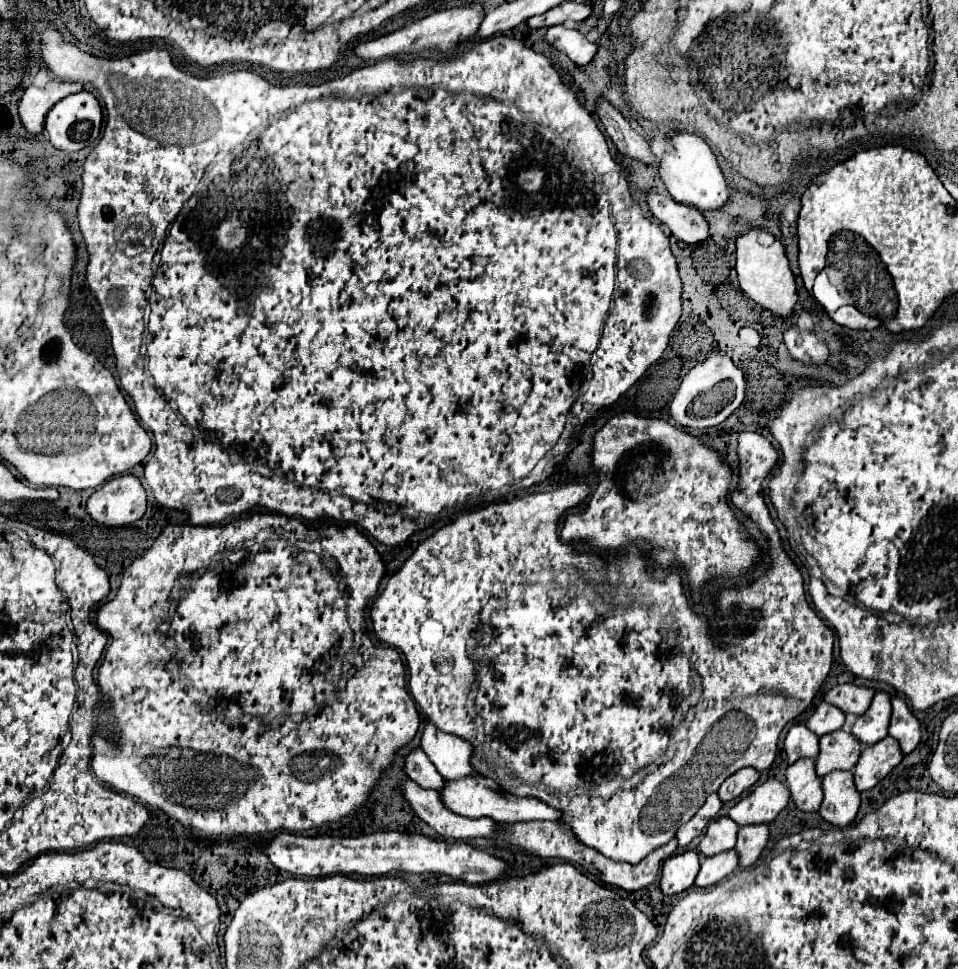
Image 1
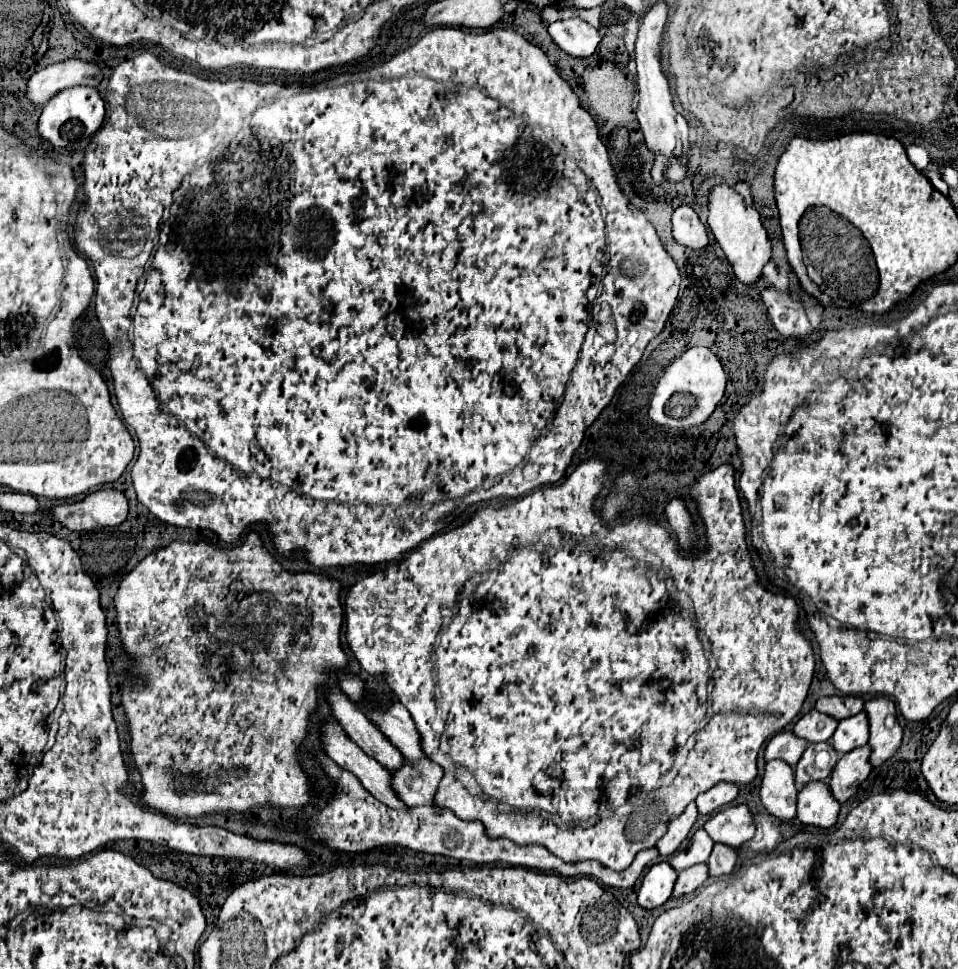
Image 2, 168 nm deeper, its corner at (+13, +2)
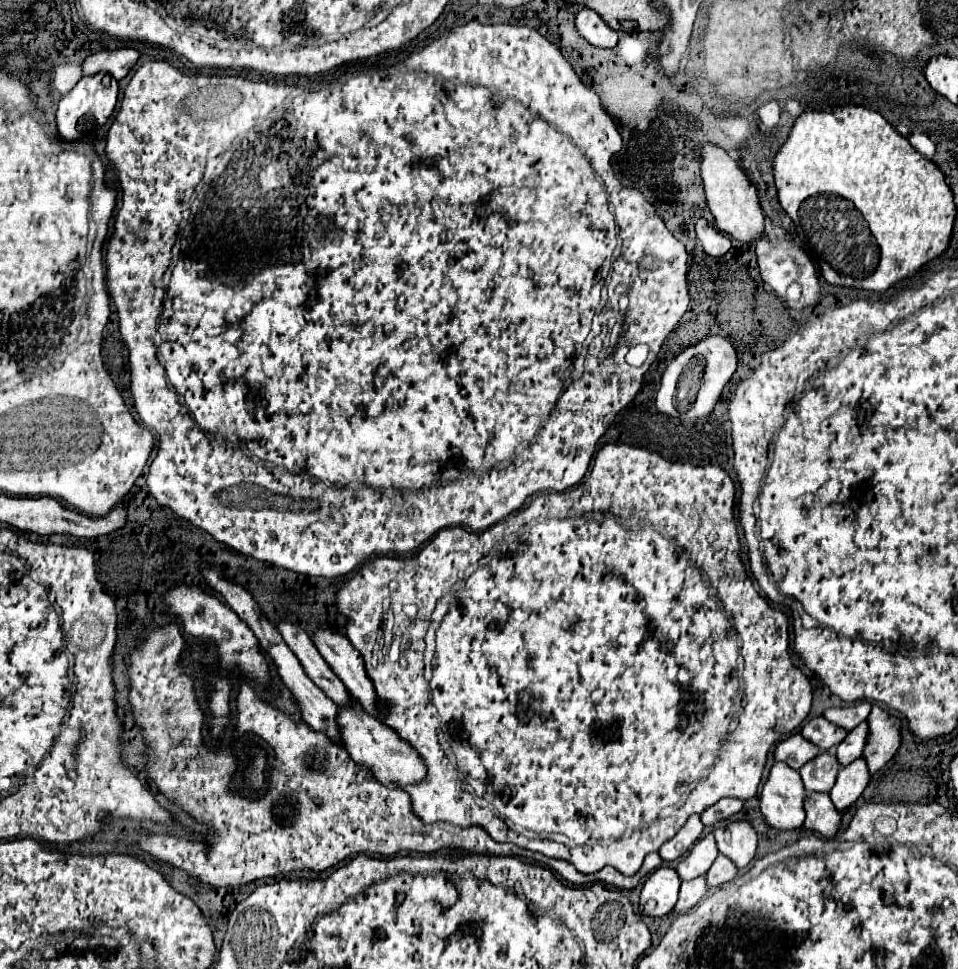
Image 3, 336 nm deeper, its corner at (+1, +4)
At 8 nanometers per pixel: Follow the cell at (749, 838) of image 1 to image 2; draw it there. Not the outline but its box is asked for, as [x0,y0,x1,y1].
[708,843,738,877]

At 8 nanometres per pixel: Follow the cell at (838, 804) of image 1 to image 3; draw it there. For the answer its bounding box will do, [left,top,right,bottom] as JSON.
[804,793,842,837]

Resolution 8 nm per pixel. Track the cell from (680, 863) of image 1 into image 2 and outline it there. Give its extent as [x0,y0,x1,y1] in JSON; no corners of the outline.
[638,861,676,909]

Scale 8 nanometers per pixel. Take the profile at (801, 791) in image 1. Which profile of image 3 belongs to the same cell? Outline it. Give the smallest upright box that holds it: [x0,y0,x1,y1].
[760,763,804,829]

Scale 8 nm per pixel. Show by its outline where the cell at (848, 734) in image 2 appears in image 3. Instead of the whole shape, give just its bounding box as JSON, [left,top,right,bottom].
[836,721,868,765]

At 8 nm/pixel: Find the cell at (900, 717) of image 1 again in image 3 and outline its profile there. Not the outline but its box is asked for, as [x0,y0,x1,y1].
[862,703,902,773]

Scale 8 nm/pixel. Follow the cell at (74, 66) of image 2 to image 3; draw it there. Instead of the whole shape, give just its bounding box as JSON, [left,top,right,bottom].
[82,49,138,81]

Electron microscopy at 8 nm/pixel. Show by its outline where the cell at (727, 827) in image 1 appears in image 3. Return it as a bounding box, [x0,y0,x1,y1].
[676,833,718,879]

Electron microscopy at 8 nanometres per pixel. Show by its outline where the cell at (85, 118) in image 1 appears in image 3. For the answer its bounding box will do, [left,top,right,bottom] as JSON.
[56,73,118,141]

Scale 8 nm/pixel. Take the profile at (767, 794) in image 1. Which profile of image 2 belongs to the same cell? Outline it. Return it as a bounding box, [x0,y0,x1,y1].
[704,805,754,849]

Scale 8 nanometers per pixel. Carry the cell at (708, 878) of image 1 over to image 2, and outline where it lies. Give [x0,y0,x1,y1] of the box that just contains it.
[672,865,708,897]

